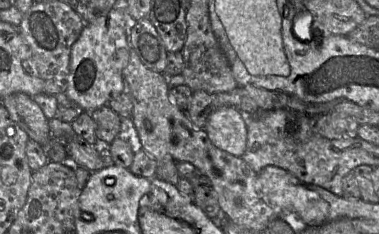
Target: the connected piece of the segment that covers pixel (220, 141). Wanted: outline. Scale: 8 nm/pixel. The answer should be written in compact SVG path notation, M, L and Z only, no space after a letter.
M221 107L211 113L204 129L218 148L241 157L247 143L245 117L234 107Z

